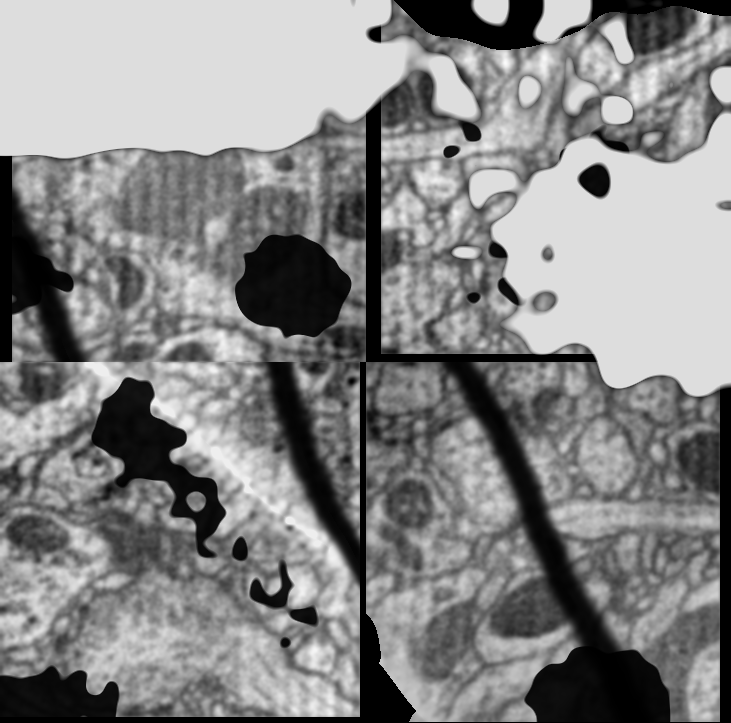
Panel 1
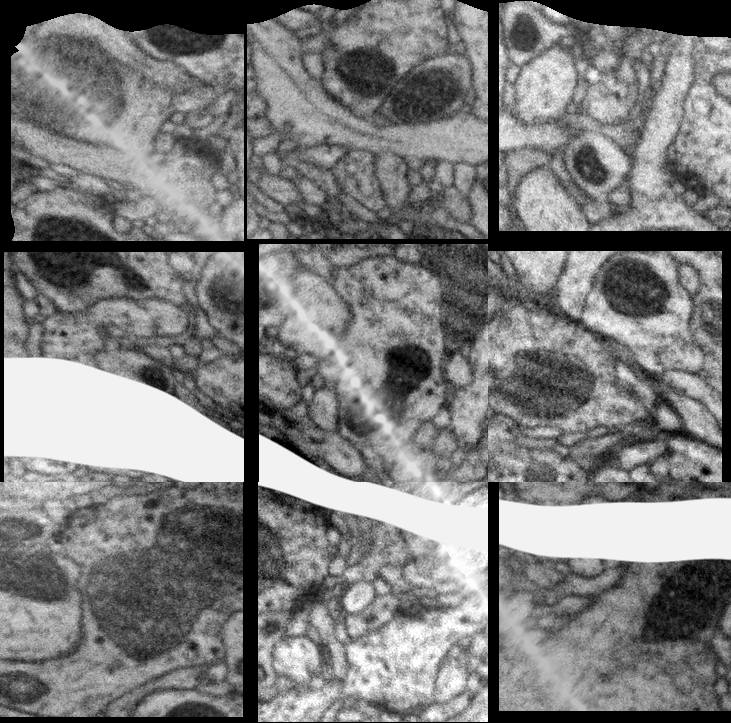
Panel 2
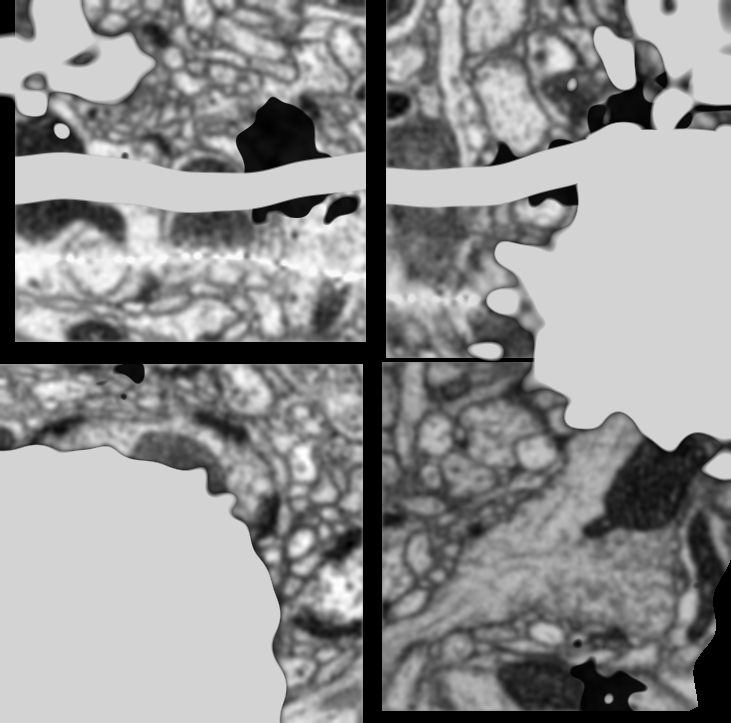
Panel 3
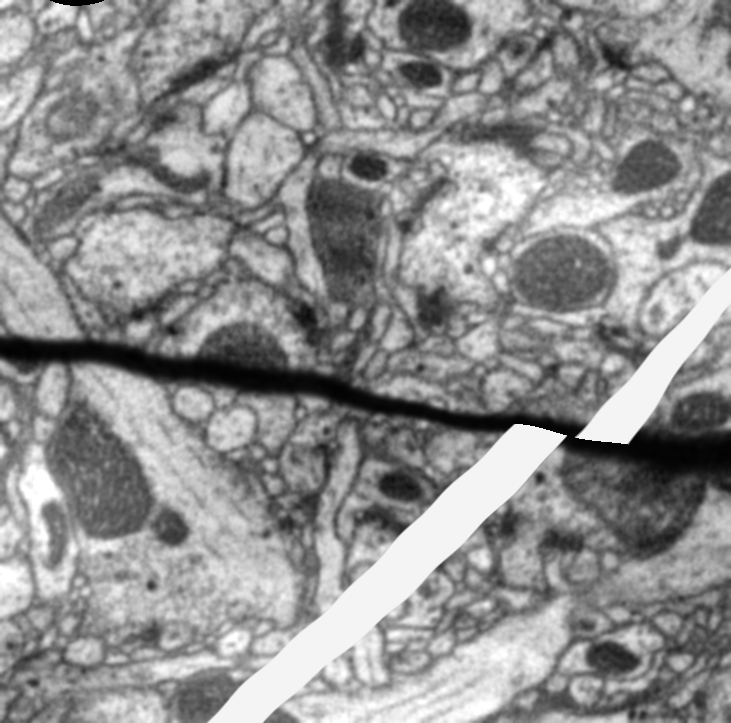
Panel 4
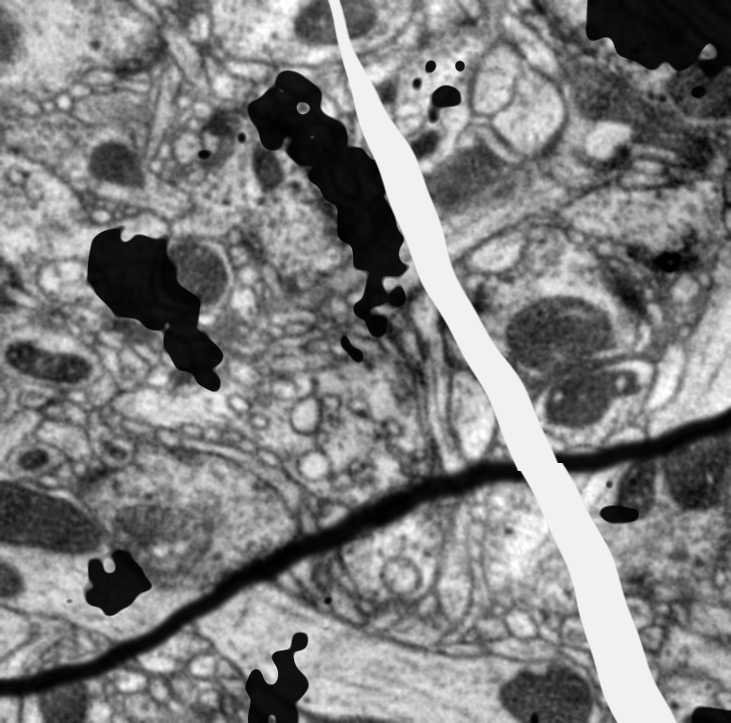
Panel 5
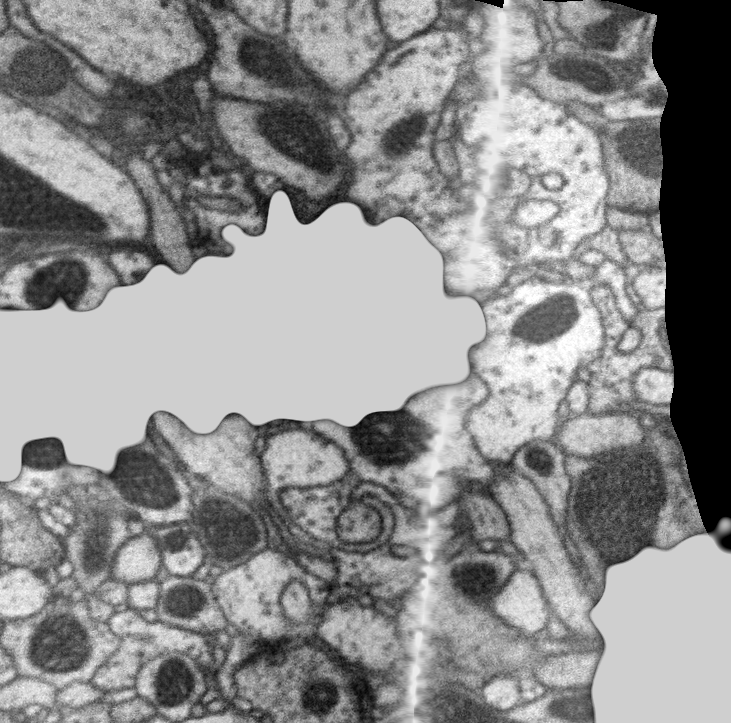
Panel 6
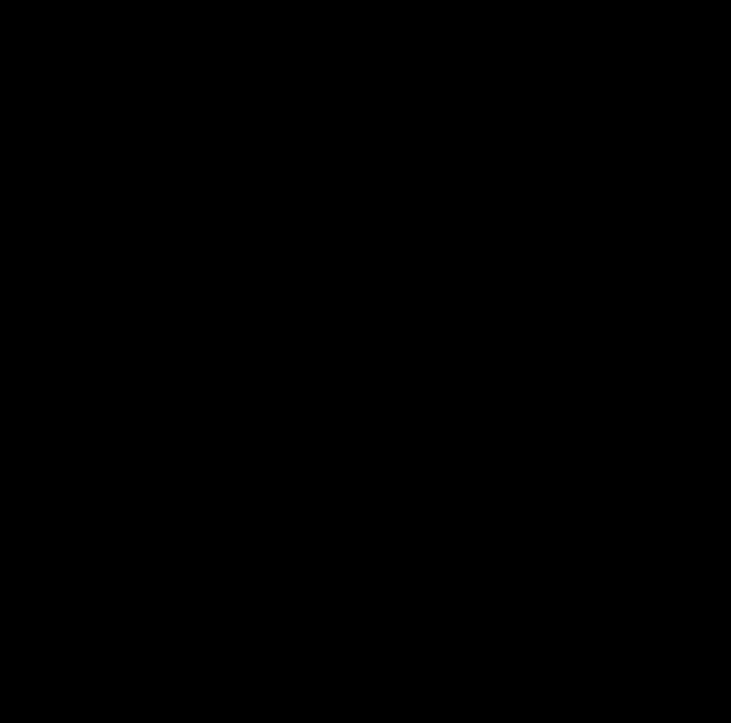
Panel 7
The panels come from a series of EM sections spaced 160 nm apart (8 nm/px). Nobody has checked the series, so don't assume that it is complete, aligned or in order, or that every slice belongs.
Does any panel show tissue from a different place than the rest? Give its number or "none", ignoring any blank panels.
6

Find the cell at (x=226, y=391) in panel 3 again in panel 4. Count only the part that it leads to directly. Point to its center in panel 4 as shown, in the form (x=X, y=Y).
(x=500, y=389)

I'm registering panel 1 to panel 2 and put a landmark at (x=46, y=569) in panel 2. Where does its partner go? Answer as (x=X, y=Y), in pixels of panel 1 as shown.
(x=345, y=203)

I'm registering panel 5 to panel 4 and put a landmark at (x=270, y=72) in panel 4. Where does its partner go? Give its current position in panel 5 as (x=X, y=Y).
(x=520, y=50)

